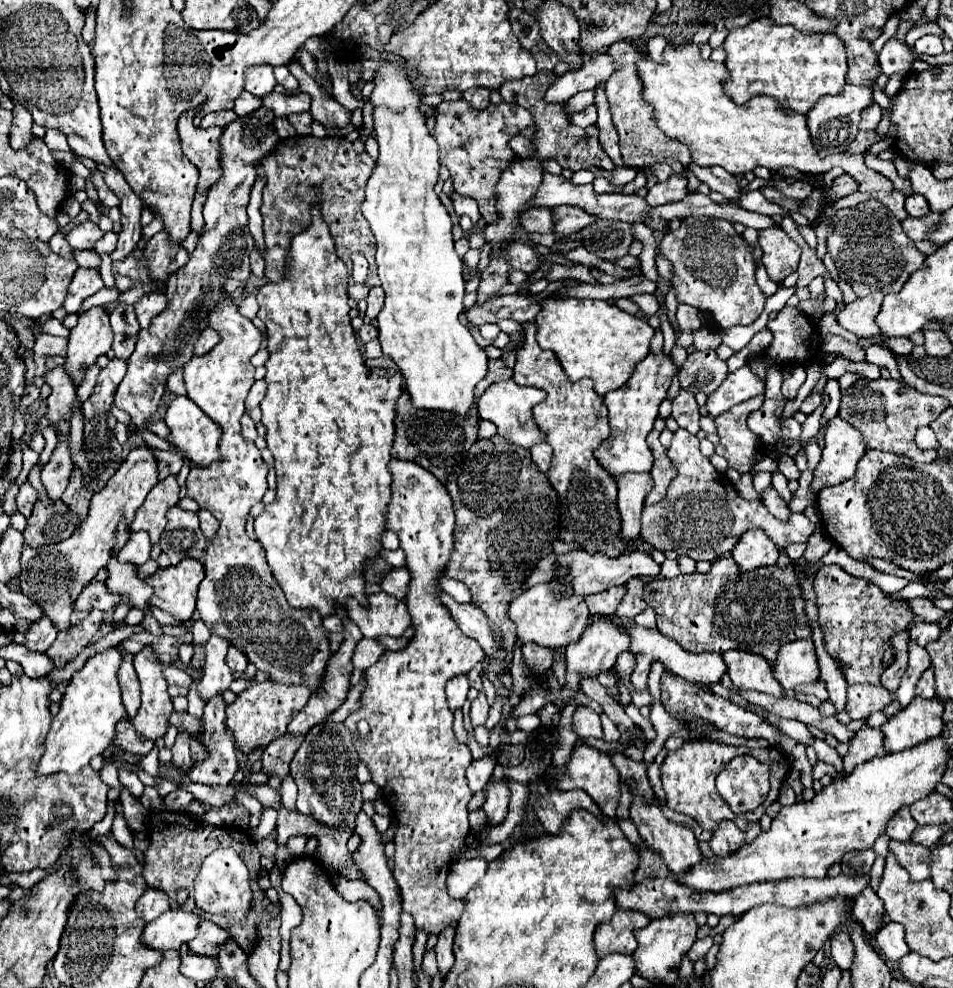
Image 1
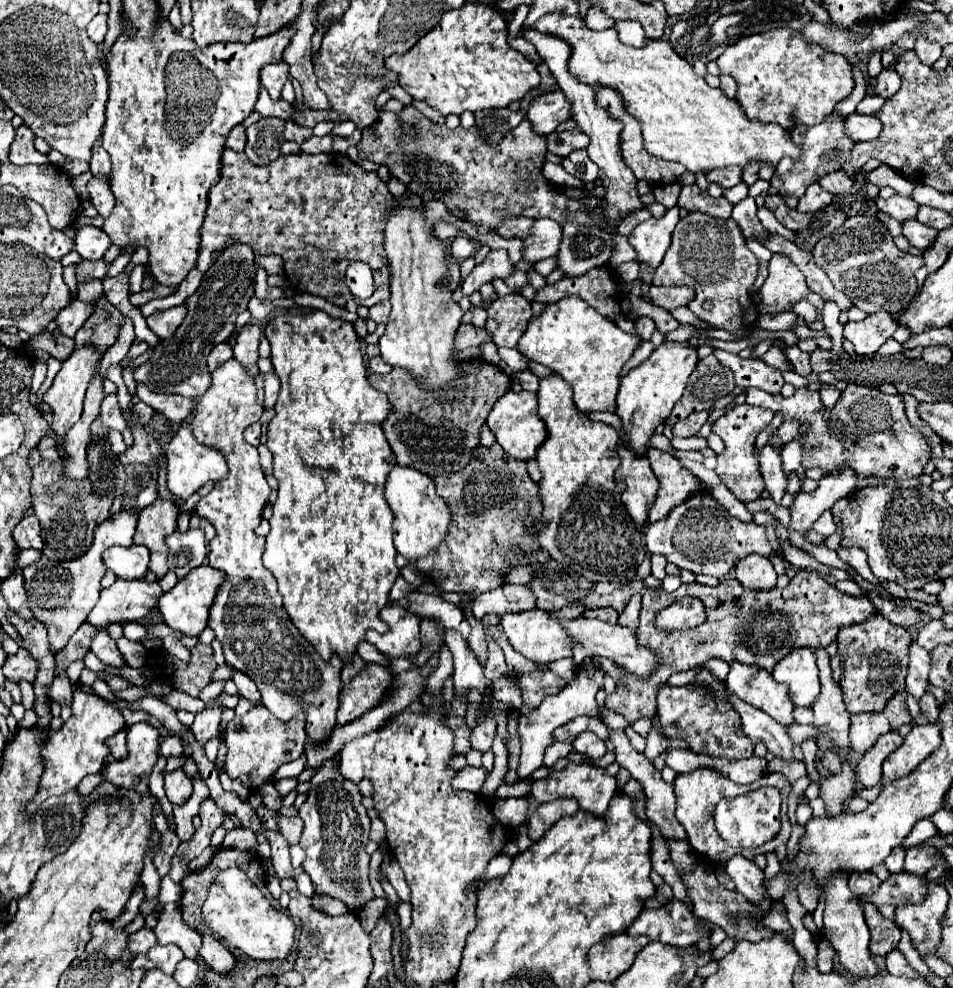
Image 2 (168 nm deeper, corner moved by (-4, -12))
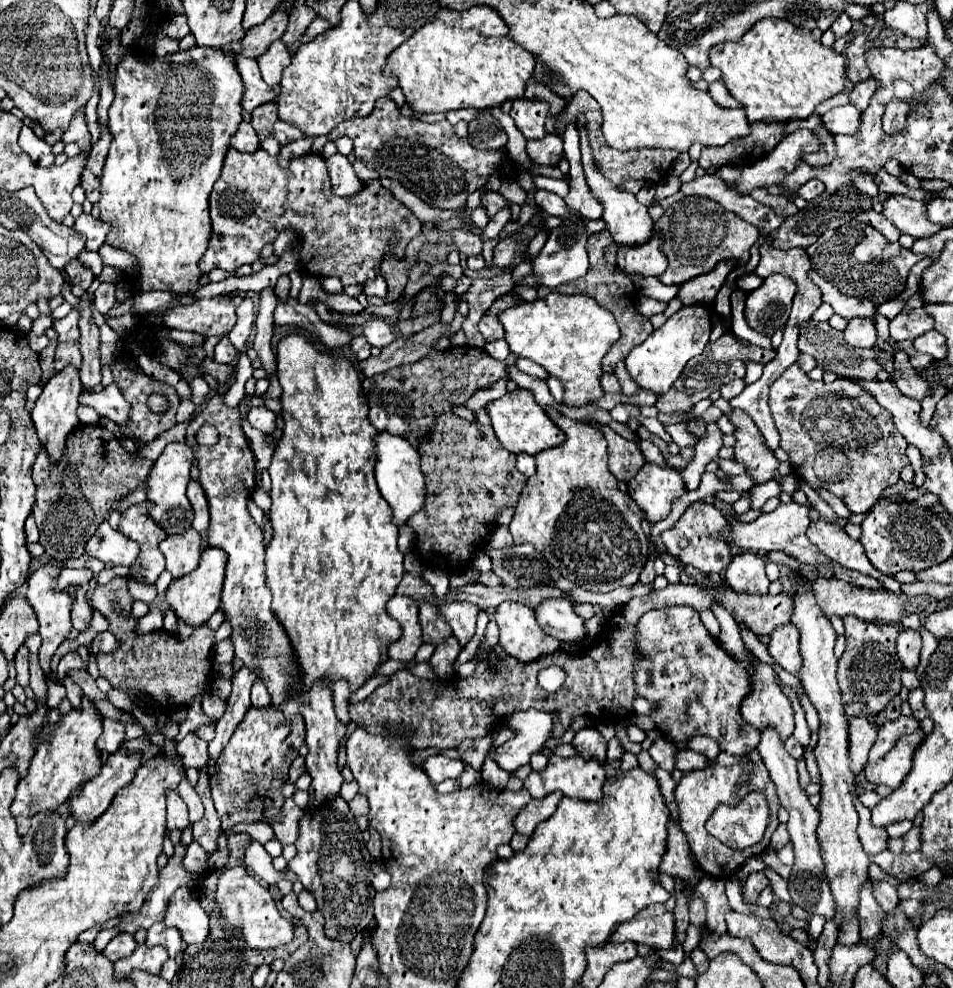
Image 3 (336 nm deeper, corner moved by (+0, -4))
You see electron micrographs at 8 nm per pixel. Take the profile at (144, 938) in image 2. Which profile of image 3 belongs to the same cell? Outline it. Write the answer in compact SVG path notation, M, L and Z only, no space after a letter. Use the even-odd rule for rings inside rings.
M119 933L117 937L113 937L109 941L109 945L105 947L105 955L111 959L111 961L117 961L121 957L129 957L133 951L137 949L137 941L133 935L129 933Z

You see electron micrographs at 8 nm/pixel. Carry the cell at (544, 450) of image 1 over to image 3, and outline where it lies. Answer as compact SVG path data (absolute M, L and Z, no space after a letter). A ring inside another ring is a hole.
M517 455L517 469L521 473L525 473L525 477L533 477L535 475L535 461L531 455Z

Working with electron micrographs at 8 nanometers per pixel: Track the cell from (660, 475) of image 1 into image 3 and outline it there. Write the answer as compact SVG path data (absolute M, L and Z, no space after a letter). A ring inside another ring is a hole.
M645 463L639 473L627 483L631 499L645 511L649 523L661 521L671 513L675 499L687 493L681 471L675 467L661 467Z

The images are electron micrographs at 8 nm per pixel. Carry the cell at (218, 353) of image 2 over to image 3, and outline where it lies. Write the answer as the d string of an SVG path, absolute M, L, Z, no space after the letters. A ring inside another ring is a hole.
M223 337L223 339L215 345L215 355L213 355L213 359L215 359L217 363L231 363L231 361L235 359L235 355L237 355L237 349L229 343L227 337Z

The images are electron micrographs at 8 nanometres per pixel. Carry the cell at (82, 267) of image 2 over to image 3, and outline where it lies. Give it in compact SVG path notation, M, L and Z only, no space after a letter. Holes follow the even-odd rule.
M77 257L73 261L69 261L69 265L65 267L65 271L71 277L71 293L75 297L81 297L87 291L87 287L91 285L93 277L95 277L93 271L89 267L85 267Z

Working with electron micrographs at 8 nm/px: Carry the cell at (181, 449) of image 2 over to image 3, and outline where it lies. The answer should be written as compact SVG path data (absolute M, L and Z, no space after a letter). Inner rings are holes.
M169 443L163 453L159 455L159 459L155 461L151 473L147 475L147 499L153 501L155 505L151 507L149 515L163 527L165 533L183 533L187 527L191 527L193 521L193 509L187 501L187 485L191 481L191 467L193 467L193 459L195 459L195 449L187 443Z

